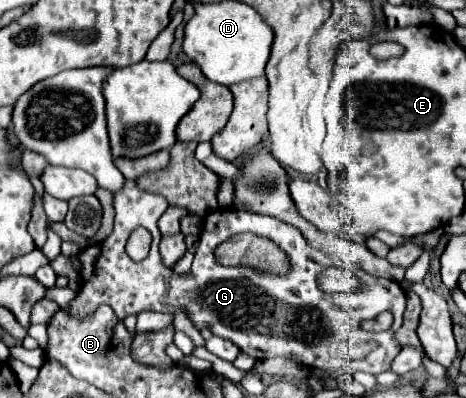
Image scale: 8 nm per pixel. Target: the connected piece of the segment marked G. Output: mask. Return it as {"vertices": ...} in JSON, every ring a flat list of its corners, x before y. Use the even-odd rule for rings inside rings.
{"vertices":[[126,180,124,188,120,192,114,192,114,208,116,208,116,218,114,218,114,232,100,244,100,256,94,258,92,270,88,270,88,248,84,248,78,254,80,260,80,276,82,276,82,288,78,290,76,300,72,300,72,304,68,304,68,314,72,318,84,320,88,316,92,316,92,312,96,312,96,308,100,304,108,304,114,308,116,316,120,320,124,320,126,316,134,314,138,316,140,312,168,312,172,316,176,316,178,312,184,312,190,322,202,330,202,328,210,328,212,334,234,342,242,352,250,354,256,360,262,358,274,358,274,356,282,356,294,362,302,362,304,366,312,366,312,368,320,368,320,370,332,370,330,364,330,350,336,348,336,344,340,342,340,330,344,324,352,322,358,332,362,332,362,340,374,340,378,342,378,348,374,352,370,352,364,360,360,360,360,370,362,372,370,372,370,374,378,374,390,368,390,362,394,360,394,356,400,352,400,348,396,346,394,340,394,332,400,328,402,324,402,312,406,306,406,294,400,288,398,282,388,280,388,278,378,278,372,274,366,274,364,270,356,268,356,276,362,282,362,290,356,294,326,294,324,290,320,290,318,286,318,276,330,268,336,266,332,260,328,260,326,256,322,256,318,250,314,250,304,236,290,224,284,224,282,220,276,220,272,216,262,216,262,214,254,214,254,212,244,212,244,210,236,210,236,208,224,208,224,210,216,210,212,214,208,214,208,218,204,220,204,228,200,232,200,244,196,248,196,258,192,264,192,270,188,274,176,274,172,268,164,266,160,260,160,230,158,230,158,218,164,214,164,210,168,208,168,202,158,196,158,194,150,194,144,192,142,188,138,188,136,180],[138,226,144,226,150,230,152,234,152,248,146,260,142,262,134,262,128,254,126,254,126,240,130,236,130,232],[238,232,254,232,260,236,268,236,272,238,284,252,288,252,290,260,292,260,292,272,284,278,272,278,272,276,260,276,258,272,252,272,250,268,224,268,220,264,216,264,214,260,214,248,222,242,228,240,232,234],[382,310,392,312,394,316,394,324,388,332,364,332,360,330,360,322,364,318,372,318,376,314,380,314]]}

